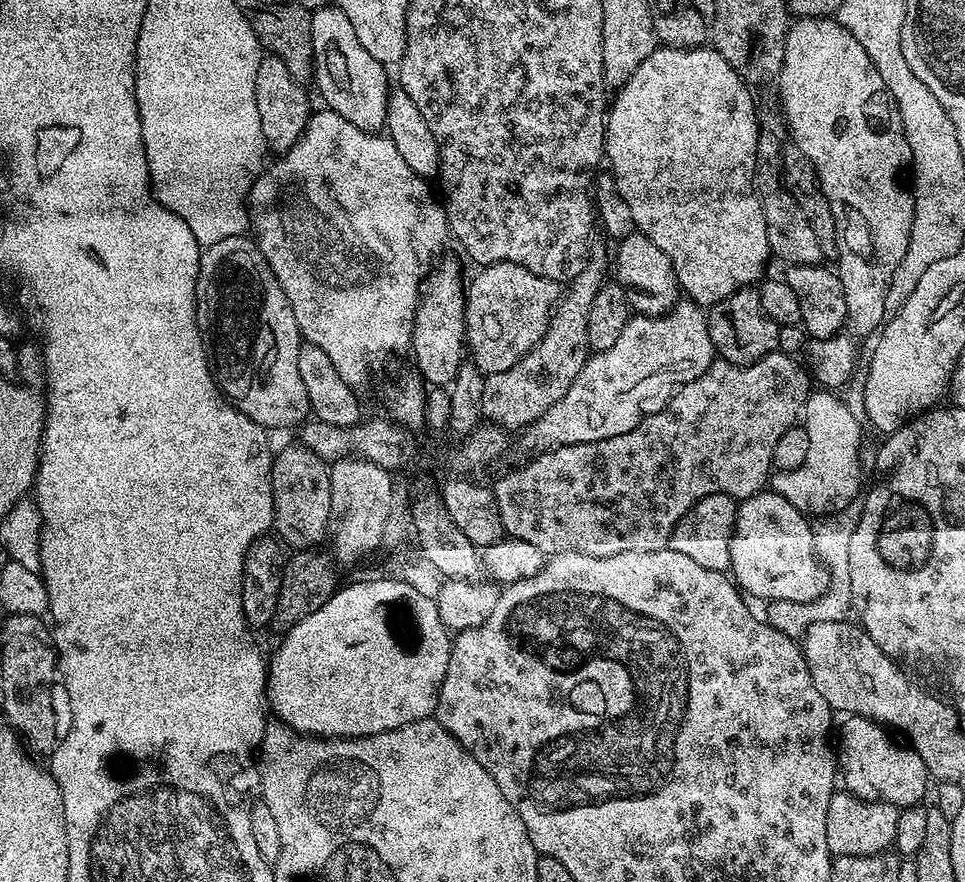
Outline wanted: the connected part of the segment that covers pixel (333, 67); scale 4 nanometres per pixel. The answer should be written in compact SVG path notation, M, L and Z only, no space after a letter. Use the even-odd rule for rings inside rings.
M329 6L327 8L317 8L312 12L312 49L316 55L314 61L314 82L320 86L320 96L325 100L327 107L331 111L338 113L342 118L346 118L346 122L354 122L354 126L358 126L364 132L379 133L388 122L388 97L390 95L390 87L388 88L388 76L385 65L378 62L378 58L374 58L374 54L370 54L370 50L366 50L366 46L362 46L362 42L358 42L358 34L354 34L354 26L350 26L350 18L346 18L346 14L340 8Z

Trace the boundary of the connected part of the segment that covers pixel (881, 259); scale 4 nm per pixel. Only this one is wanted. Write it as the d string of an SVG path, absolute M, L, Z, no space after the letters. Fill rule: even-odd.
M800 18L789 27L784 38L784 63L780 65L779 80L778 108L783 115L787 135L815 168L824 197L832 203L839 243L843 251L845 248L852 255L838 267L846 294L846 330L825 340L812 340L810 344L810 368L815 379L817 376L825 389L840 390L836 388L842 387L856 368L856 340L870 335L872 331L873 335L885 319L884 303L888 297L888 287L910 242L914 196L909 189L908 192L904 189L900 181L900 167L903 164L905 167L910 160L910 144L906 142L900 108L894 102L886 82L882 82L882 74L878 74L874 62L870 62L870 54L862 50L862 42L858 42L850 30L840 25L839 19Z

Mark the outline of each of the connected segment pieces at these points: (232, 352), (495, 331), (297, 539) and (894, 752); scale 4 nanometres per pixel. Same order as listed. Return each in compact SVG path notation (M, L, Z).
M247 235L222 238L201 251L198 319L212 374L238 411L265 430L295 429L309 419L306 384L298 370L300 327L278 278Z
M489 264L479 269L480 273L477 274L466 288L466 299L464 302L464 330L466 333L466 348L470 353L471 363L480 367L480 371L493 376L502 370L510 370L510 366L514 366L514 362L522 359L529 350L531 350L541 338L548 333L548 322L552 316L553 309L556 307L558 301L562 296L561 289L558 287L555 280L547 280L538 274L534 274L530 270L526 270L517 264Z
M299 442L275 453L272 462L272 497L274 498L274 532L289 549L316 550L330 532L332 507L330 506L329 465L318 454Z
M853 716L845 721L844 733L840 736L840 748L838 744L838 768L842 773L843 787L859 800L883 800L885 804L895 804L899 809L919 805L928 784L930 788L930 777L918 753L903 743L895 744L881 725L866 720L863 716Z

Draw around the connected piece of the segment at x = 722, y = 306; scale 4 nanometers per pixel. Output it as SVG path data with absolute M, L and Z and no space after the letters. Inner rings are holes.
M755 287L738 289L725 300L711 305L706 315L708 333L714 345L715 355L719 359L731 364L753 364L780 347L781 327L768 317L766 310L762 310L762 298Z

